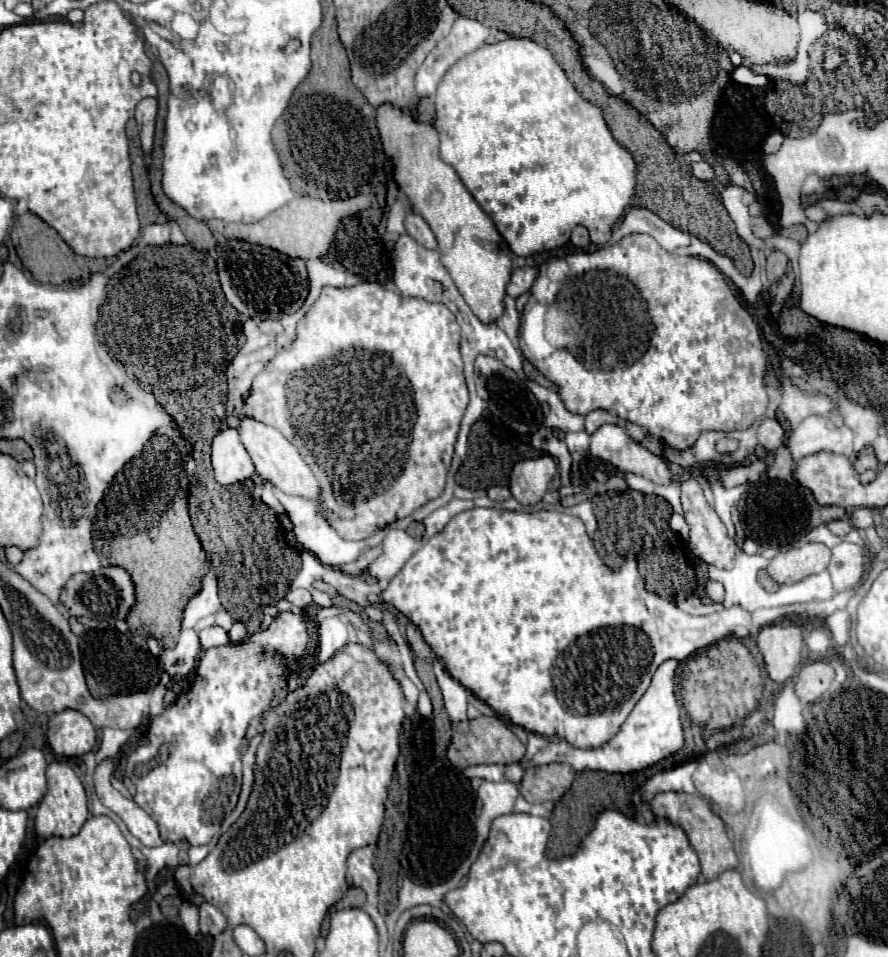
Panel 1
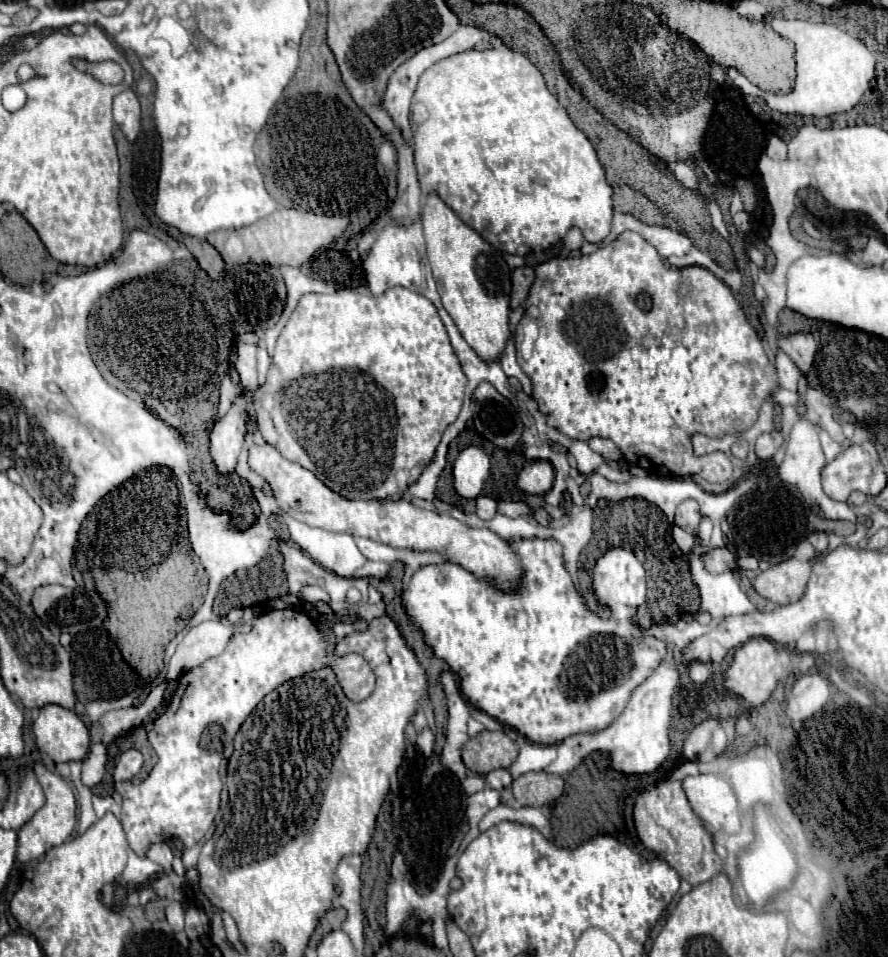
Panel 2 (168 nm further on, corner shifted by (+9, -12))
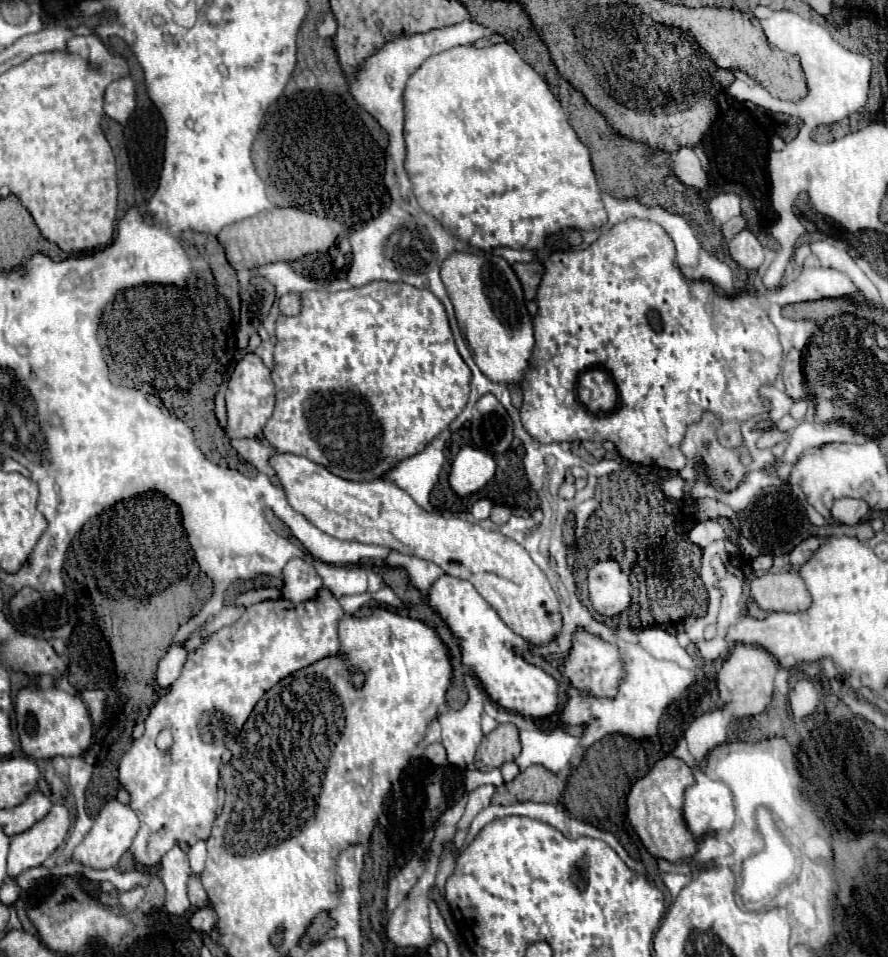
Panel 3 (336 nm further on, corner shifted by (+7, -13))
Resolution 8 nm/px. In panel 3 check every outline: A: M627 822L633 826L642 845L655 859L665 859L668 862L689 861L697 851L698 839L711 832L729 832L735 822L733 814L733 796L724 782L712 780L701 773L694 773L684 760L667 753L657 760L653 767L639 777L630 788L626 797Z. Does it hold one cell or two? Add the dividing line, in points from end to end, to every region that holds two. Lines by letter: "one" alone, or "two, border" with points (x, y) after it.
A: two, border (694, 773), (695, 781), (684, 791), (682, 819), (686, 828), (697, 839)

